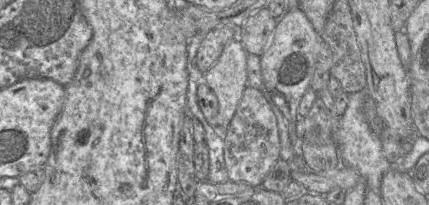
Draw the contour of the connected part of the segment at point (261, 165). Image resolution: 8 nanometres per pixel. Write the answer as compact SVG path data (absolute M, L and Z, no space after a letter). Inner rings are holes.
M247 86L224 134L224 161L228 180L259 188L272 166L280 159L276 116L262 91Z

